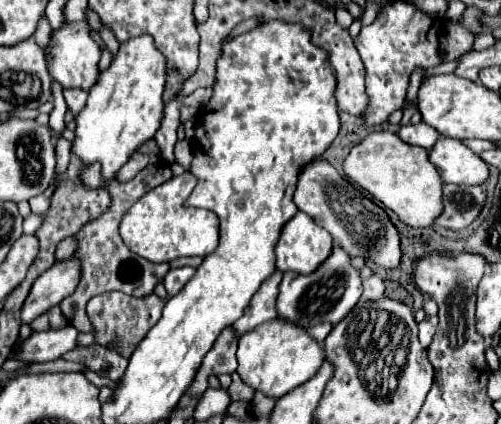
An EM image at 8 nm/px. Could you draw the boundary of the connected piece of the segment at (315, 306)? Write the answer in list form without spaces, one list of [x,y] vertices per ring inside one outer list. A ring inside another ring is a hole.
[[[333,247],[331,257],[327,263],[319,267],[319,271],[311,275],[295,275],[293,271],[283,273],[283,279],[279,283],[279,295],[275,303],[277,319],[289,321],[301,329],[309,329],[319,323],[331,323],[337,325],[339,319],[343,319],[359,301],[361,297],[361,279],[359,271],[349,265],[349,255],[341,247]]]

